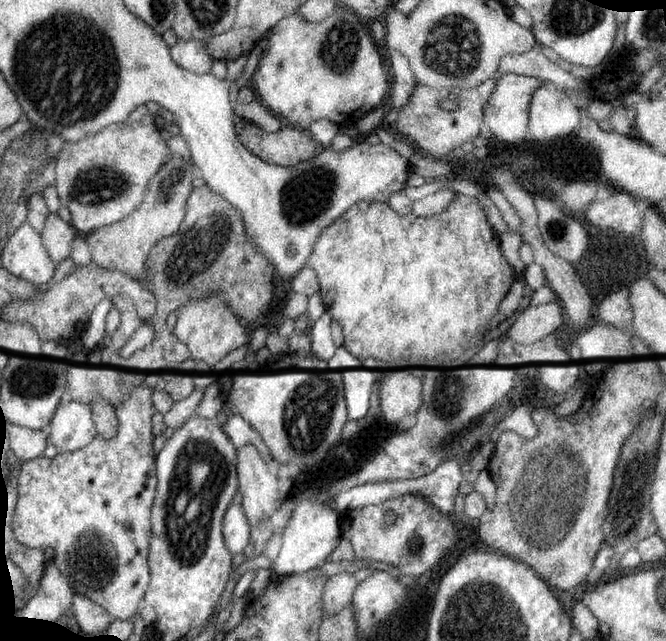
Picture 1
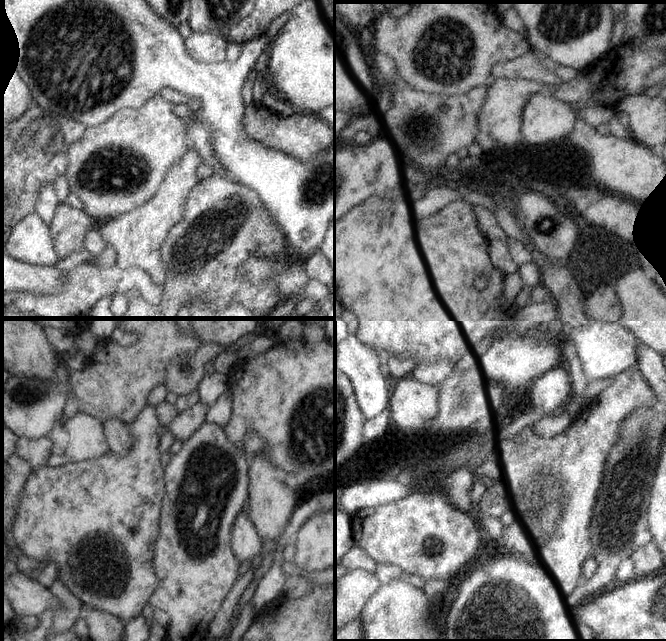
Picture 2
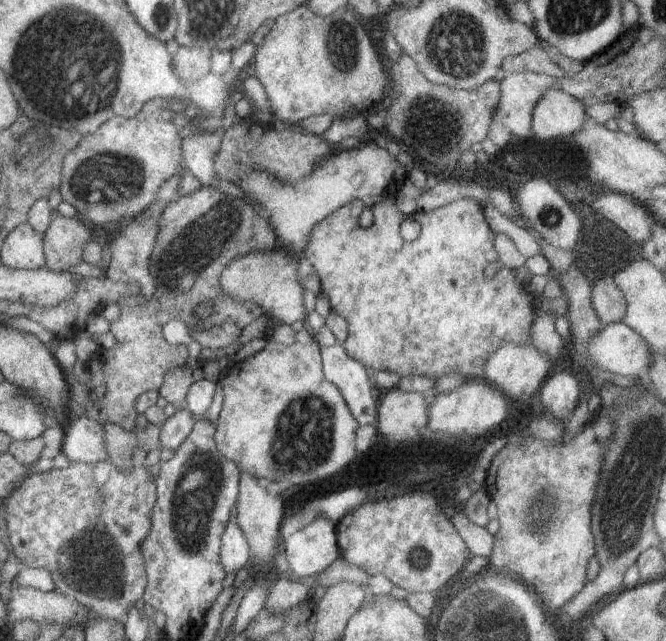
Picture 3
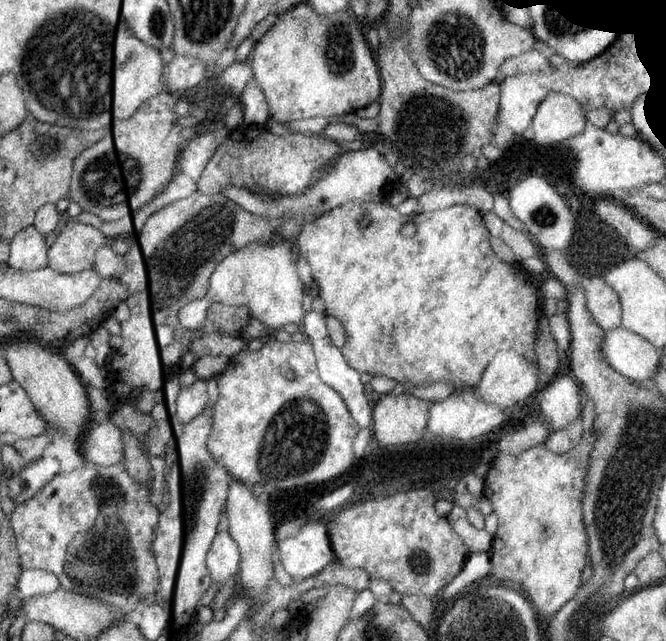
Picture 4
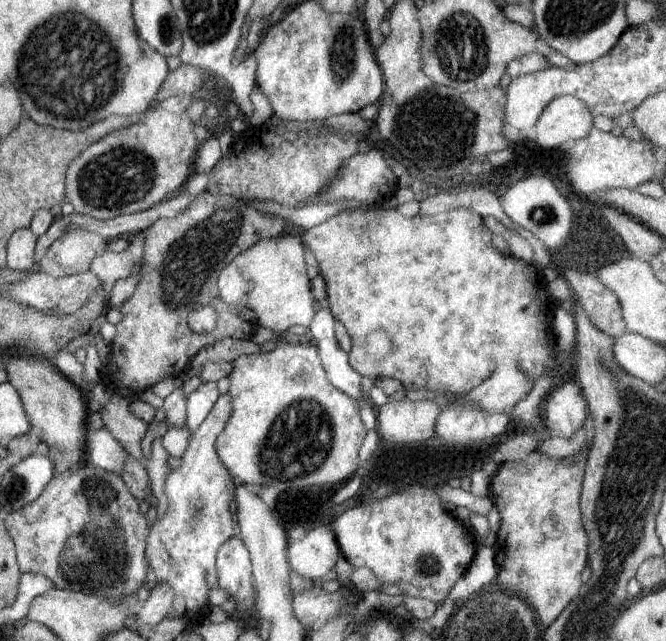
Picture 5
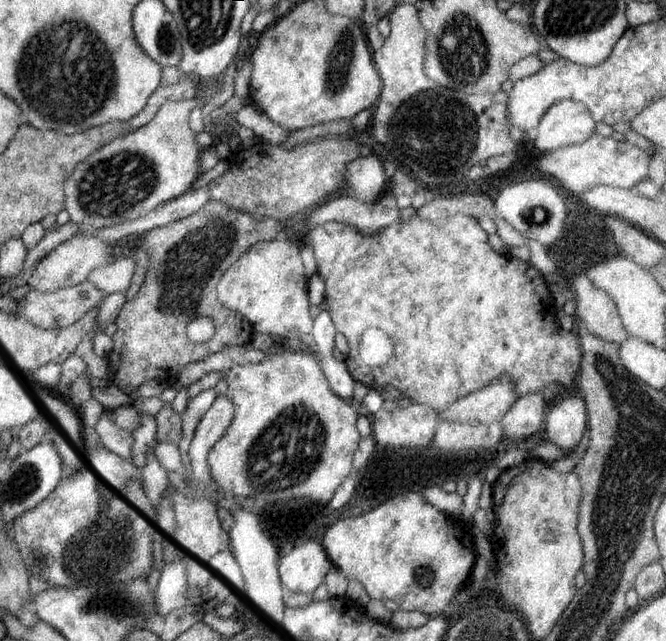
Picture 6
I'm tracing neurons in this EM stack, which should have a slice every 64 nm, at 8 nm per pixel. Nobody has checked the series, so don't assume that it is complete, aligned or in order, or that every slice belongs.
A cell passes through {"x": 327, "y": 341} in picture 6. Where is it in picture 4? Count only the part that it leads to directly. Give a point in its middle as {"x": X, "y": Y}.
{"x": 336, "y": 372}

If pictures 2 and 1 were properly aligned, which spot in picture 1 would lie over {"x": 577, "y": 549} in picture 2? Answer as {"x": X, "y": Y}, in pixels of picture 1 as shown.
{"x": 585, "y": 542}

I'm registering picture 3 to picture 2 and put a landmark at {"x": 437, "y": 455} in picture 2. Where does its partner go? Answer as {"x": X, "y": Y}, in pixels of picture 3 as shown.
{"x": 423, "y": 463}

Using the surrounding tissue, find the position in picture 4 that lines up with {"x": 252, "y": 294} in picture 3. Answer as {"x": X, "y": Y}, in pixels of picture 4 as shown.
{"x": 244, "y": 295}

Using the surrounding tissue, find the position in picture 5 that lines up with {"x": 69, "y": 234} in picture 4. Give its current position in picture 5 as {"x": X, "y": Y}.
{"x": 62, "y": 235}

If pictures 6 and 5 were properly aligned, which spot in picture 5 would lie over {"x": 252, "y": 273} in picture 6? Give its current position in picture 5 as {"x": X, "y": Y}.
{"x": 256, "y": 269}

